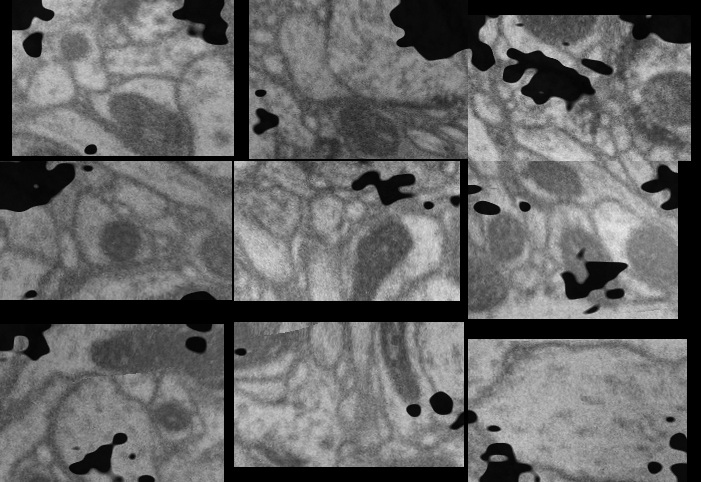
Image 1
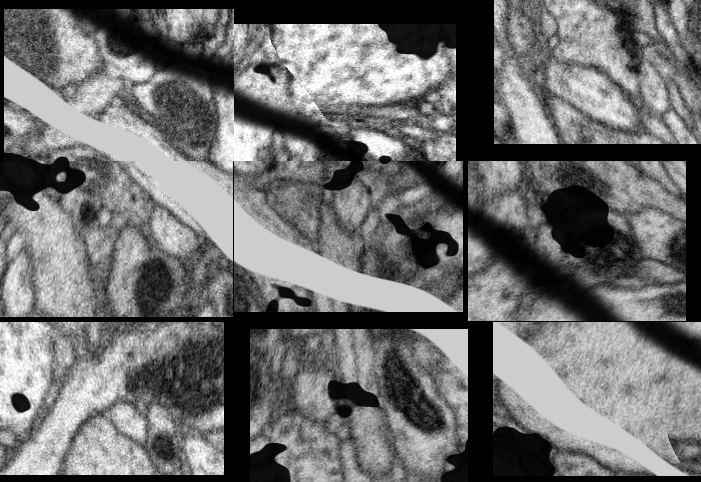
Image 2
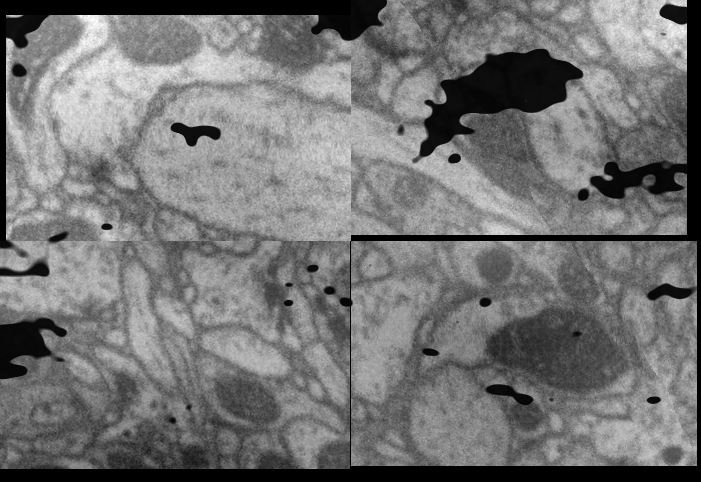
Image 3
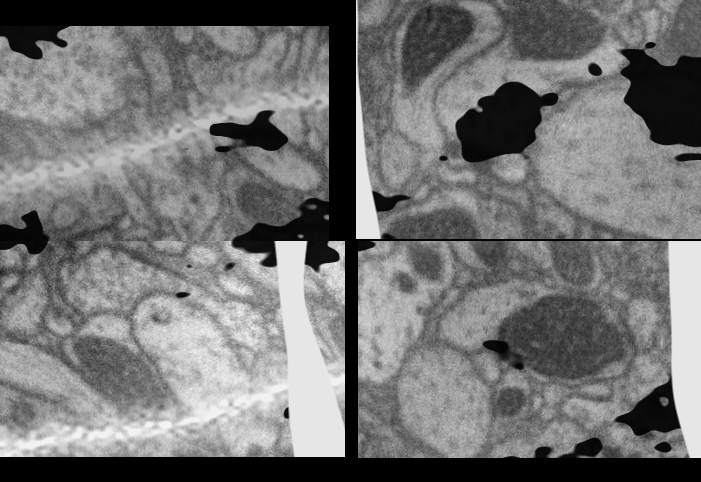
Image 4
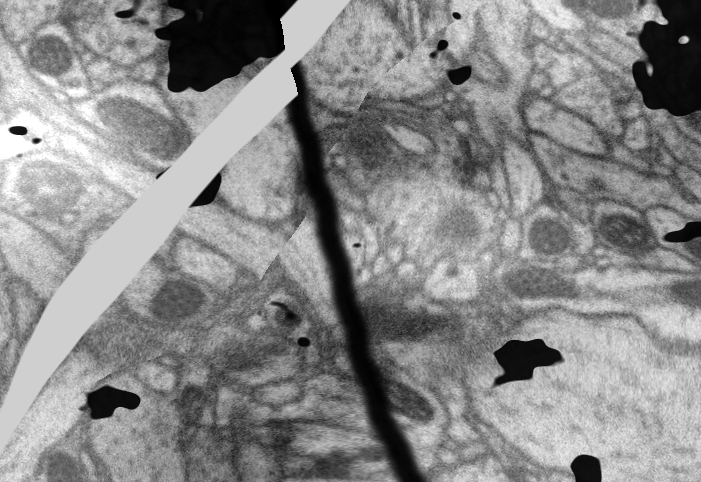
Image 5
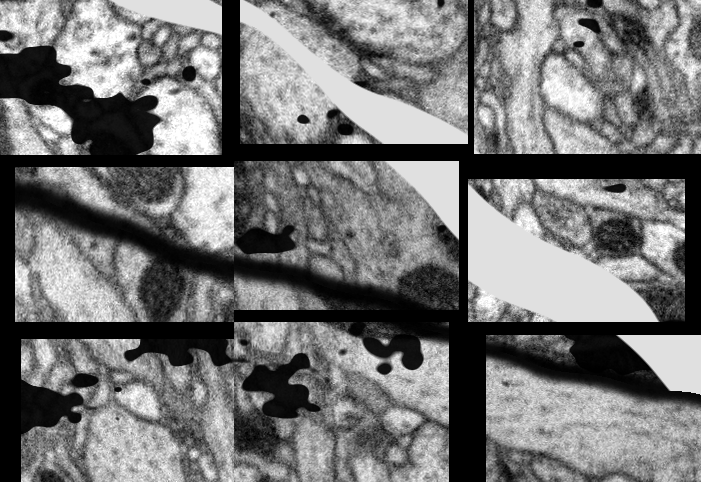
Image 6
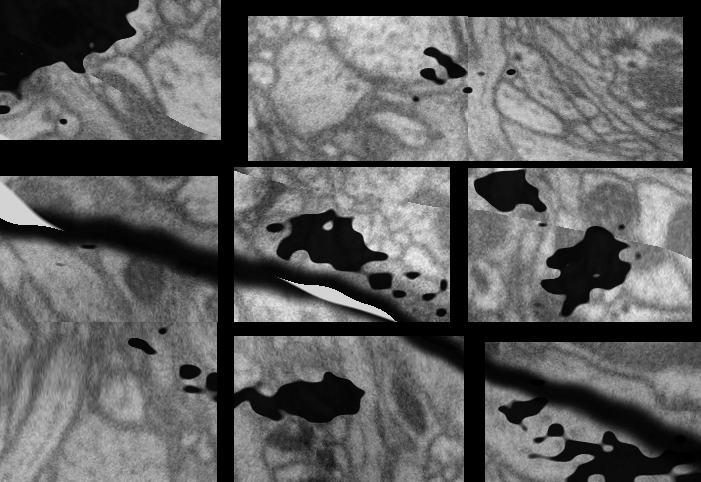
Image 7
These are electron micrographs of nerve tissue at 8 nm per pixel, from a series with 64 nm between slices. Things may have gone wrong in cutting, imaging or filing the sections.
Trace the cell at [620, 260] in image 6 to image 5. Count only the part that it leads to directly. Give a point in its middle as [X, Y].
[661, 257]

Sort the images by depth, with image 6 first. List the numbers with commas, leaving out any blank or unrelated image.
6, 7, 5, 2, 1, 3, 4

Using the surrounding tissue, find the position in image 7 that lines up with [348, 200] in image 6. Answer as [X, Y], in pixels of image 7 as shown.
[381, 149]

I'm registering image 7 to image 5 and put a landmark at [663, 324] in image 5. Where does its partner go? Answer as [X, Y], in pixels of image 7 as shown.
[675, 386]

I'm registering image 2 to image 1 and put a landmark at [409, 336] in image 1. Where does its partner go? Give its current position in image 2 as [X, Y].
[415, 368]

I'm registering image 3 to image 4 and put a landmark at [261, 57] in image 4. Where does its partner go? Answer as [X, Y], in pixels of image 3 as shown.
[258, 255]

